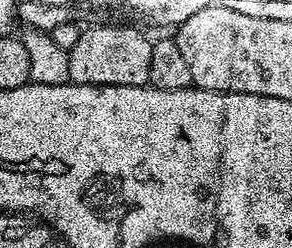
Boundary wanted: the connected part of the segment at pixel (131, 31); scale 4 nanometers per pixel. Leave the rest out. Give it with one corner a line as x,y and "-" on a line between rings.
85,26
75,48
69,51
69,82
74,86
147,86
151,76
151,48
153,42
145,39
138,27

